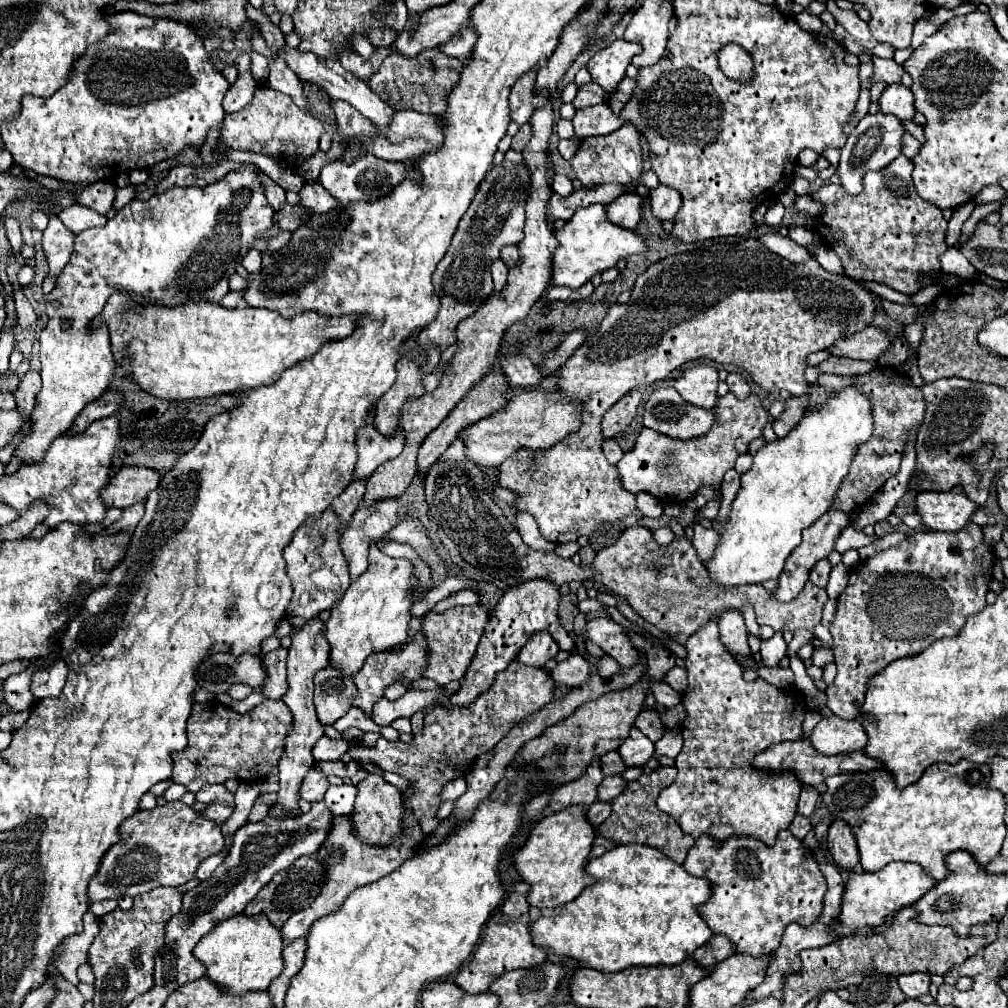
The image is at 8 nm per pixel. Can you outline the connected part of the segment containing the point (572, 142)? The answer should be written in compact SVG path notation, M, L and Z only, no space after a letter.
M569 138L569 140L559 140L559 154L565 160L571 160L575 156L575 150L579 148L581 140L579 138Z

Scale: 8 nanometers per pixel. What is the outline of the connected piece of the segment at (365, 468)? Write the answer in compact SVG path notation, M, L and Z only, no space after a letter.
M367 424L357 438L359 460L355 466L353 480L367 480L375 472L375 468L401 454L405 442L401 432L395 432L395 436L383 436L375 430L373 424Z

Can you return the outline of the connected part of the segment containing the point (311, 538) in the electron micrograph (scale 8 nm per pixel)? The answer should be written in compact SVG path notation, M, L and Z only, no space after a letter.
M325 510L319 520L305 522L283 550L283 558L287 562L287 576L293 584L293 598L285 610L285 616L291 618L303 618L309 620L317 616L323 610L329 610L347 590L351 584L349 580L349 568L339 548L339 520L335 512Z

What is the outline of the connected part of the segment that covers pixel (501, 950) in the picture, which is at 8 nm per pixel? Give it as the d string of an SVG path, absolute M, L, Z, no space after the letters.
M521 882L517 888L505 898L505 902L497 908L497 912L489 918L483 930L483 938L471 958L471 962L459 972L457 984L469 992L469 994L479 994L489 990L491 982L499 978L501 974L509 970L519 970L519 968L531 968L537 964L543 964L547 960L547 950L541 946L535 946L531 936L529 936L529 904L527 904L527 894L529 894L529 884Z

